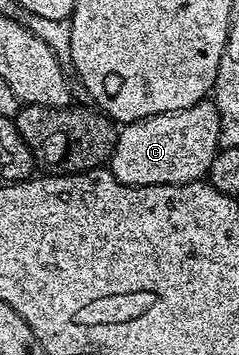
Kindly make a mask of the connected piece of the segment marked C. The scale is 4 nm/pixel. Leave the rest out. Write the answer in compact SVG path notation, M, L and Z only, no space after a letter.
M212 100L122 125L107 166L128 186L182 186L202 181L221 146L221 117Z

